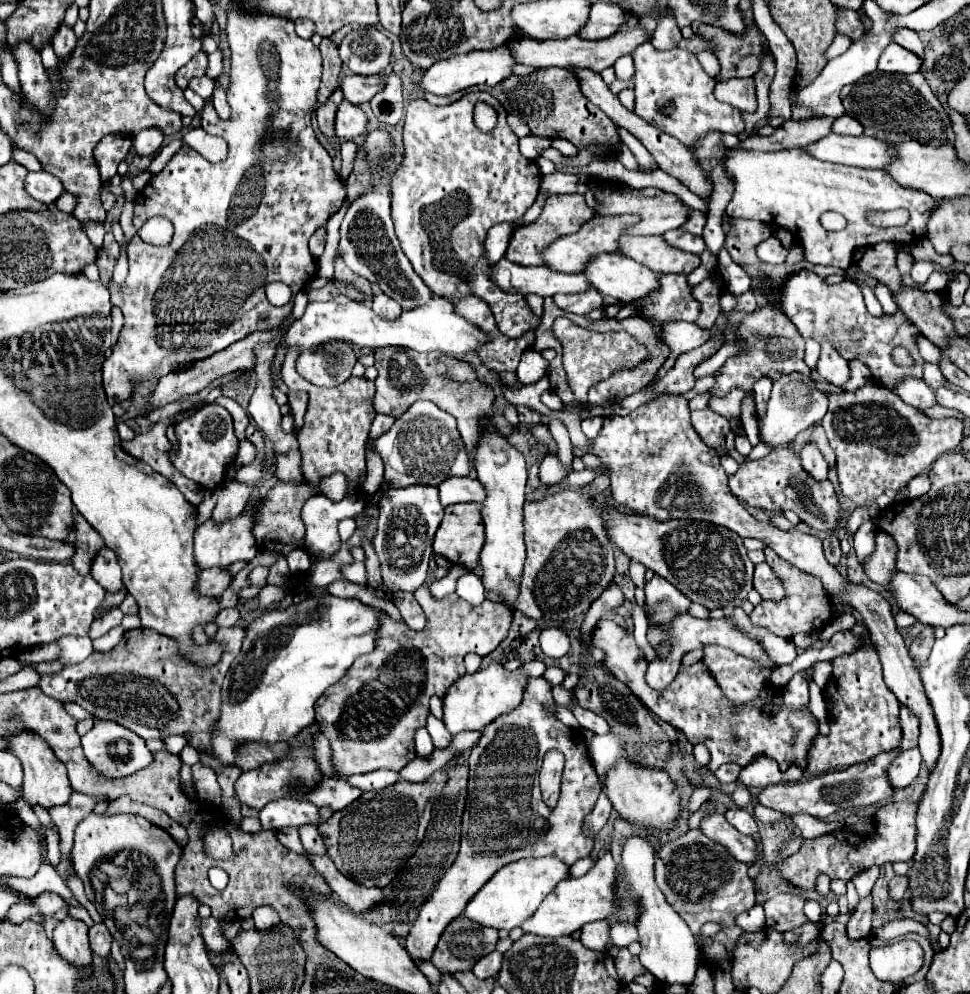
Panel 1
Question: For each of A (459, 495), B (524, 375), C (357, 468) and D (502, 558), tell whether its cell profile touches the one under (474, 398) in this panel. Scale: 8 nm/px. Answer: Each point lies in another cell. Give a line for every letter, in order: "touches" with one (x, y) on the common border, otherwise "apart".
A: apart
B: apart
C: touches (373, 398)
D: touches (479, 442)

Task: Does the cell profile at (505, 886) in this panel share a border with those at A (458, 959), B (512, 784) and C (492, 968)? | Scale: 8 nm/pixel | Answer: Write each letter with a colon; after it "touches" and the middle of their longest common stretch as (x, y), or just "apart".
A: touches (477, 923)
B: touches (507, 864)
C: apart

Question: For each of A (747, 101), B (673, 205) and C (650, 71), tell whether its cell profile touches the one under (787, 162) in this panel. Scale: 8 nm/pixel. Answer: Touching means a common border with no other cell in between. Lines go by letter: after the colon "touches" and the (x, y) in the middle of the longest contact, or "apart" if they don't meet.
A: apart
B: apart
C: touches (704, 134)

